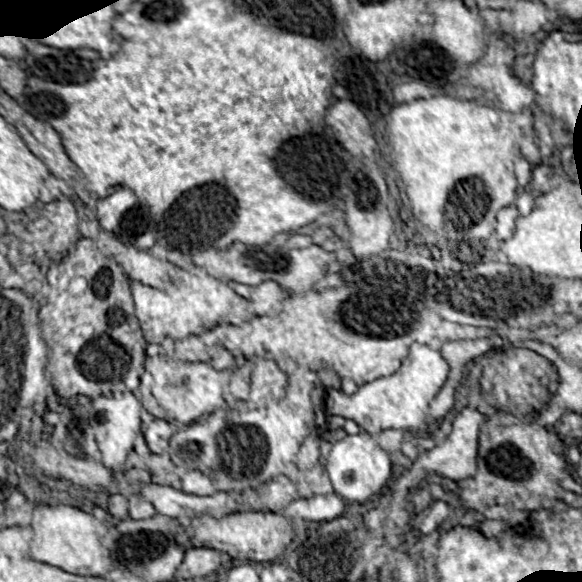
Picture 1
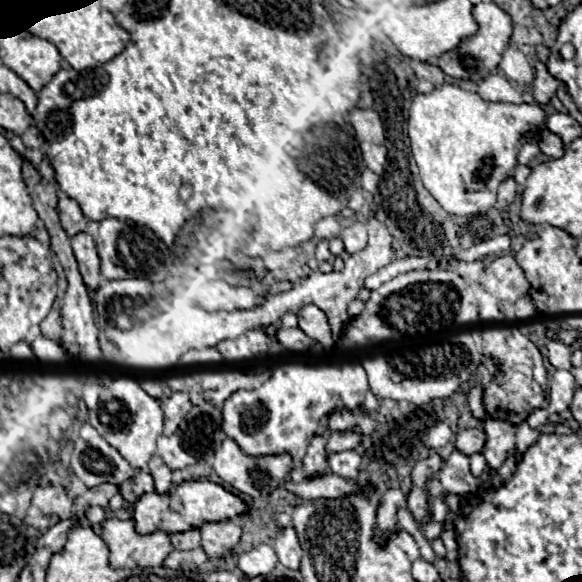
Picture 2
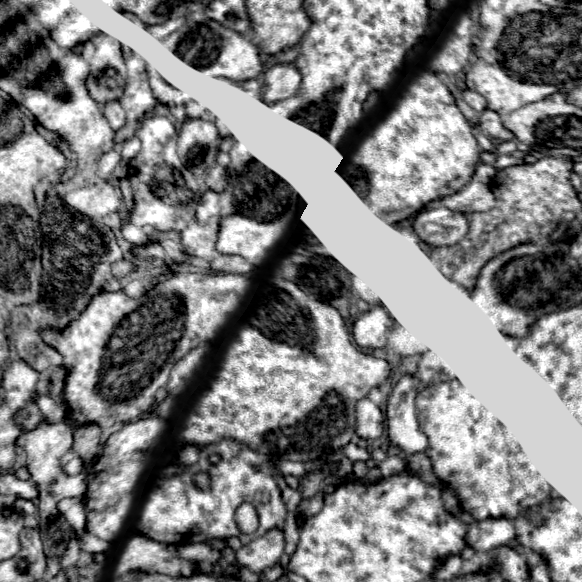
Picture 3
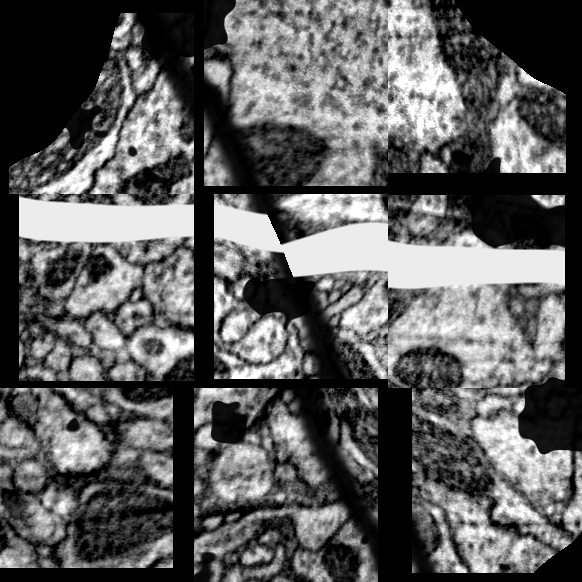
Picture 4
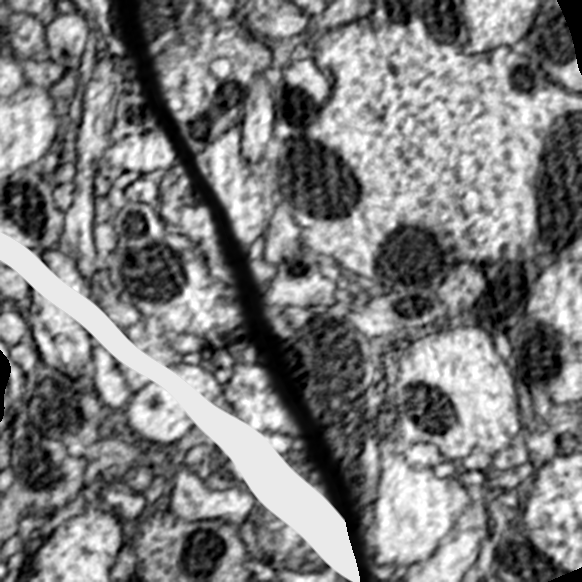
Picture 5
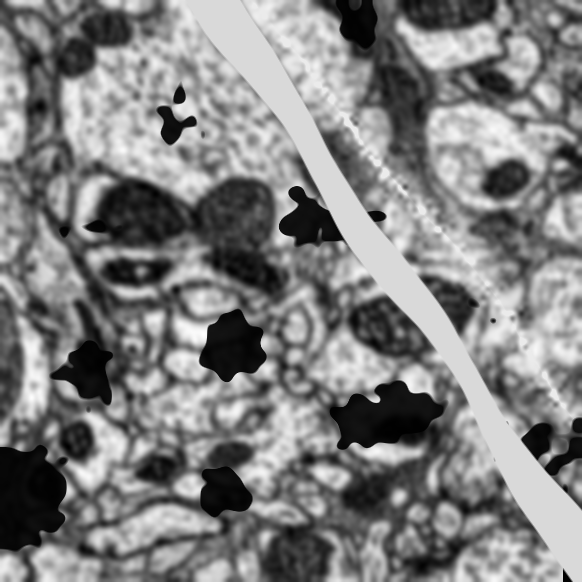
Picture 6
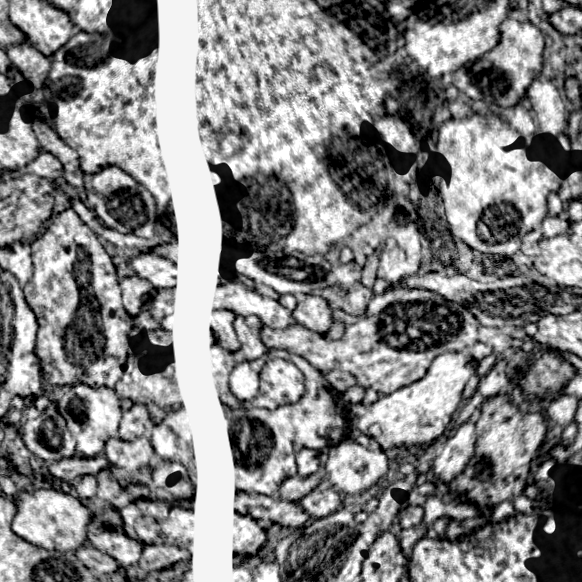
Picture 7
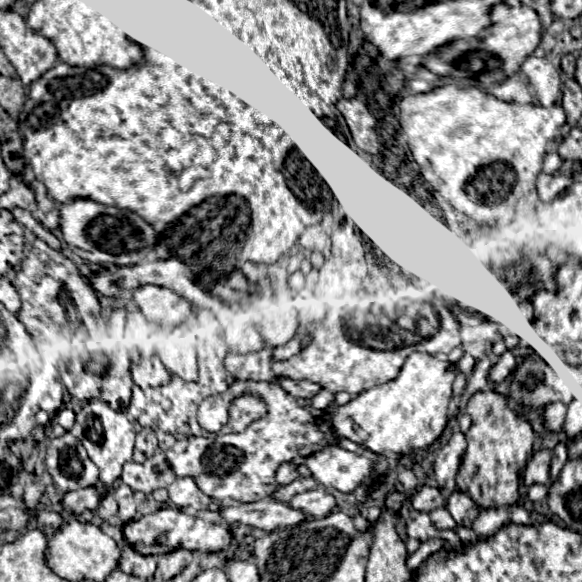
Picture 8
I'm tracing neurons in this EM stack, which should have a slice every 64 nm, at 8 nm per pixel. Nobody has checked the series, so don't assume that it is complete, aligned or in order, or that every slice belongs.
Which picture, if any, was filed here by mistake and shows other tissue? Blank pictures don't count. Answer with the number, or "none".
3

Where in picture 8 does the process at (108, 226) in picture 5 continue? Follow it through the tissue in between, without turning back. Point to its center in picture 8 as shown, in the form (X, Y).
(185, 493)

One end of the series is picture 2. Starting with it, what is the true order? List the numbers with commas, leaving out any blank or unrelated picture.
2, 6, 8, 7, 4, 1, 5

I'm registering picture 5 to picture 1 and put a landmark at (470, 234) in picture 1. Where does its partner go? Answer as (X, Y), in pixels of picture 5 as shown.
(406, 419)

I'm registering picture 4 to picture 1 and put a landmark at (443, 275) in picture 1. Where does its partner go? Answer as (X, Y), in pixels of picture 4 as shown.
(360, 401)

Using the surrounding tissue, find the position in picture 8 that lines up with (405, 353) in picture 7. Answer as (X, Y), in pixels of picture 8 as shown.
(372, 355)

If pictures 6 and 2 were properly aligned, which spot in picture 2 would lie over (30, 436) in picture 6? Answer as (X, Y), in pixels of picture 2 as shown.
(67, 407)

